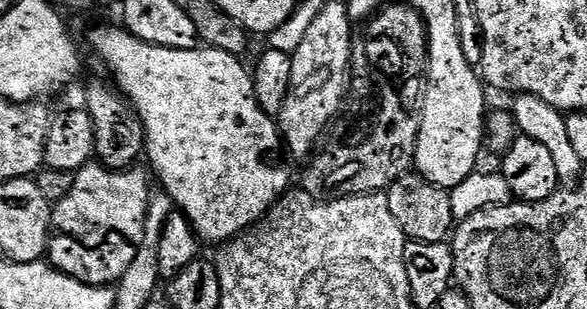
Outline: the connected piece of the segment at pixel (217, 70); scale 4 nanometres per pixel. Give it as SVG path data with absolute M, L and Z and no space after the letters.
M102 25L99 29L92 30L90 33L90 45L98 52L99 59L114 72L114 78L112 78L113 84L116 86L118 92L130 102L139 120L142 121L142 127L146 132L144 157L145 160L150 160L150 165L154 168L155 175L158 176L158 179L156 179L157 184L171 197L173 204L177 206L180 212L190 220L195 233L198 234L203 242L218 241L217 243L225 243L231 237L236 237L238 234L246 232L251 225L255 225L277 203L279 197L287 192L292 185L289 175L284 170L277 169L276 166L269 165L265 161L265 157L277 145L280 145L280 130L275 118L268 116L262 110L260 103L256 99L251 70L247 66L245 69L241 65L243 62L231 55L228 51L207 49L205 47L199 47L197 49L169 49L168 47L160 47L152 43L144 43L140 39L136 39L136 35L132 35L124 27L115 25Z

